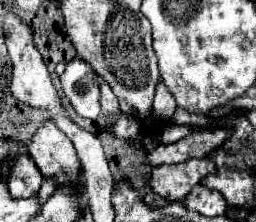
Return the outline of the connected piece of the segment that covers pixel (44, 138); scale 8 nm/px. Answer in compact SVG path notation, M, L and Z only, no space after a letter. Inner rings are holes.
M44 120L38 126L36 134L30 138L28 152L42 176L52 176L58 184L68 180L78 182L80 162L76 158L74 144L50 120Z

